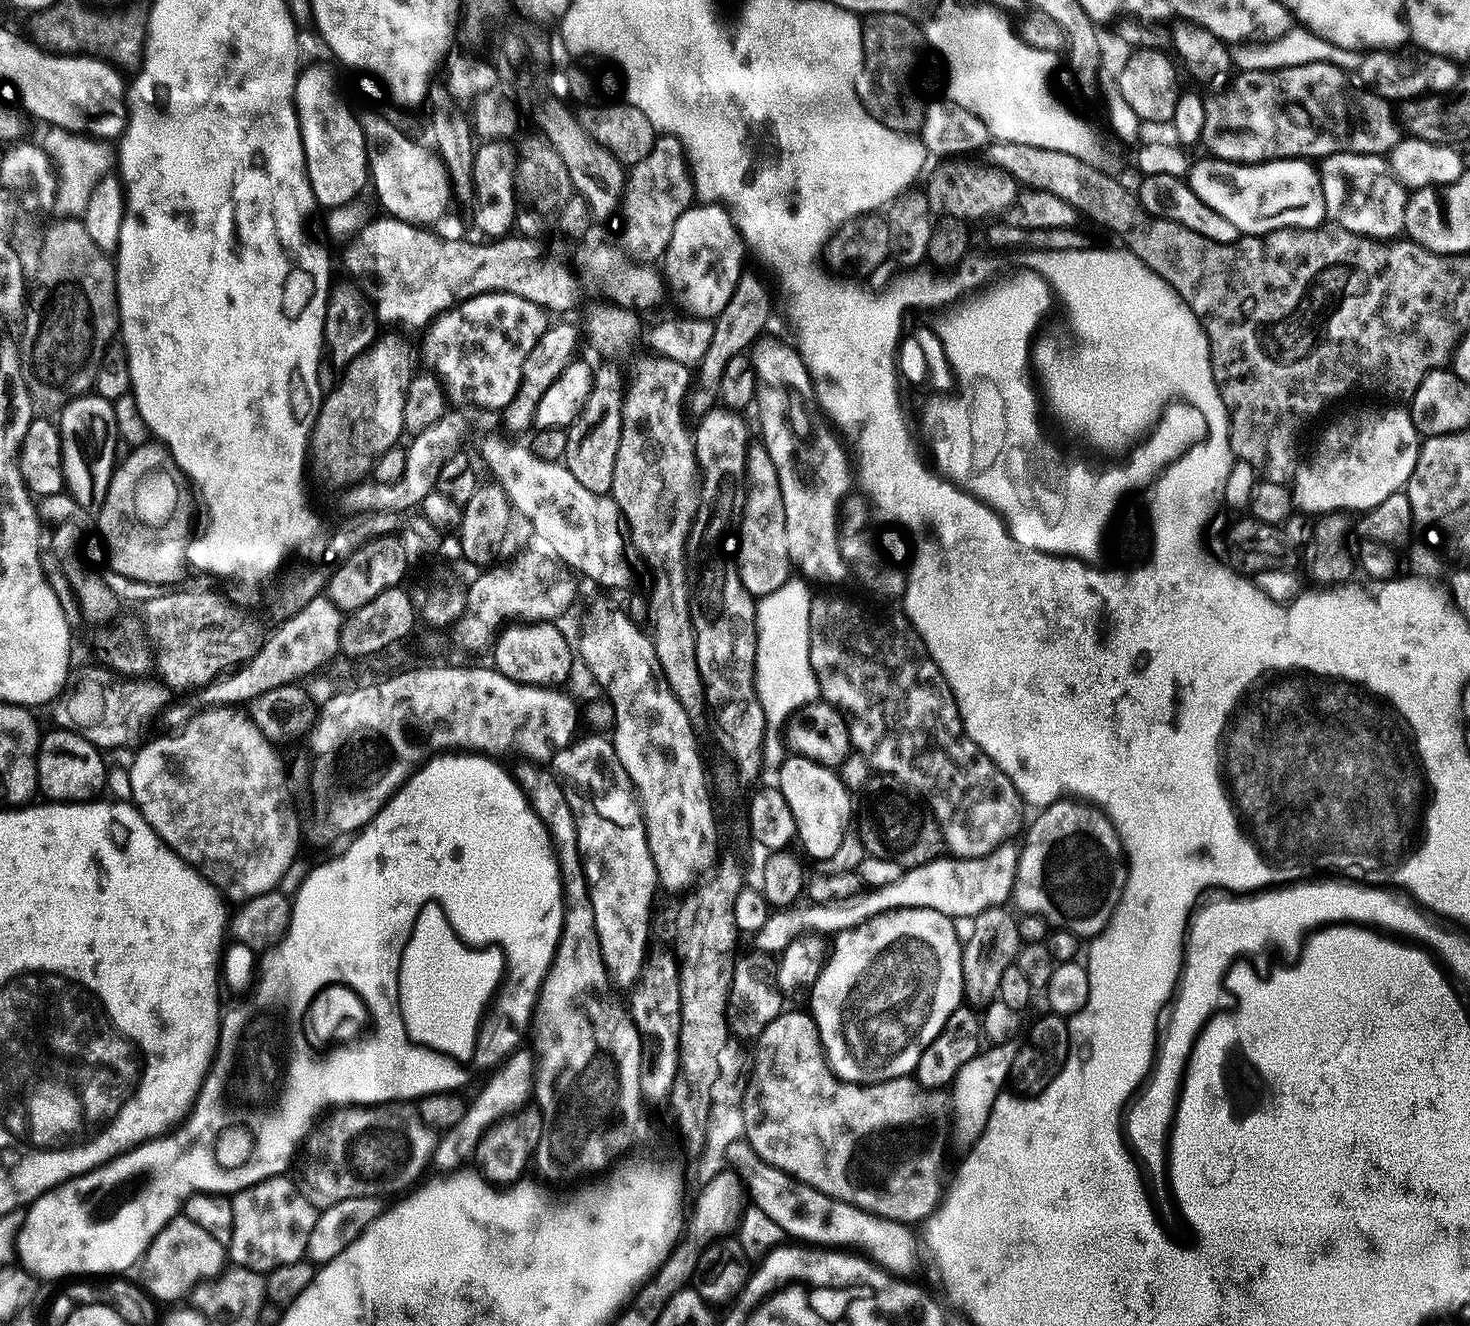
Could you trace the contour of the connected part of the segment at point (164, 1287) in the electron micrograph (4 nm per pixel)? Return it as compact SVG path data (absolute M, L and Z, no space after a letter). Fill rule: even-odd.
M177 1214L162 1231L155 1233L150 1242L147 1252L142 1257L142 1265L148 1271L148 1284L146 1288L149 1293L152 1292L160 1300L176 1300L172 1302L180 1302L180 1300L189 1295L192 1289L205 1280L214 1280L219 1277L226 1268L226 1246L222 1242L218 1242L218 1238L213 1238L211 1234L206 1234L206 1230L202 1230L202 1226L190 1222L190 1218L186 1218L183 1214Z

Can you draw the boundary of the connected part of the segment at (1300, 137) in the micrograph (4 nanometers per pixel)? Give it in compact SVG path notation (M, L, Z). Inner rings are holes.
M1314 61L1306 65L1295 65L1290 68L1277 68L1273 71L1243 72L1239 73L1236 81L1225 92L1217 96L1208 96L1204 102L1206 122L1202 126L1202 144L1208 147L1207 155L1217 160L1234 162L1235 164L1262 164L1265 160L1298 160L1301 158L1323 158L1333 156L1339 152L1353 152L1363 156L1384 156L1384 97L1377 96L1368 85L1360 81L1359 75L1353 74L1348 68L1329 64L1327 61Z

